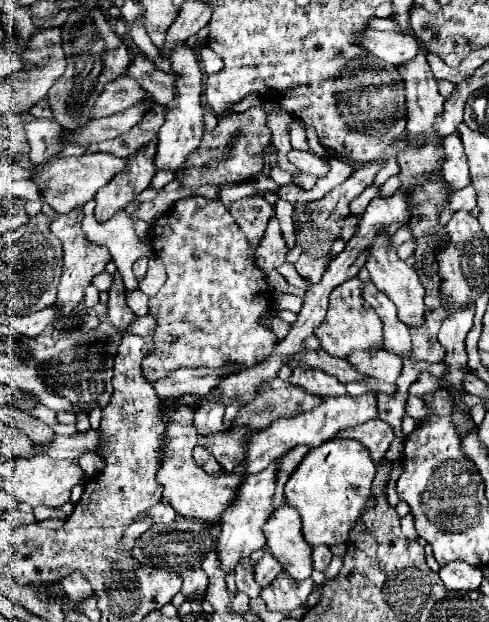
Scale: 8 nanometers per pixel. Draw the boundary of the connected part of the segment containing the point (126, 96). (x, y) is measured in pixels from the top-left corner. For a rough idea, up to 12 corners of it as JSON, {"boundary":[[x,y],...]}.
{"boundary":[[114,79],[98,95],[92,119],[128,109],[144,97],[136,79]]}

